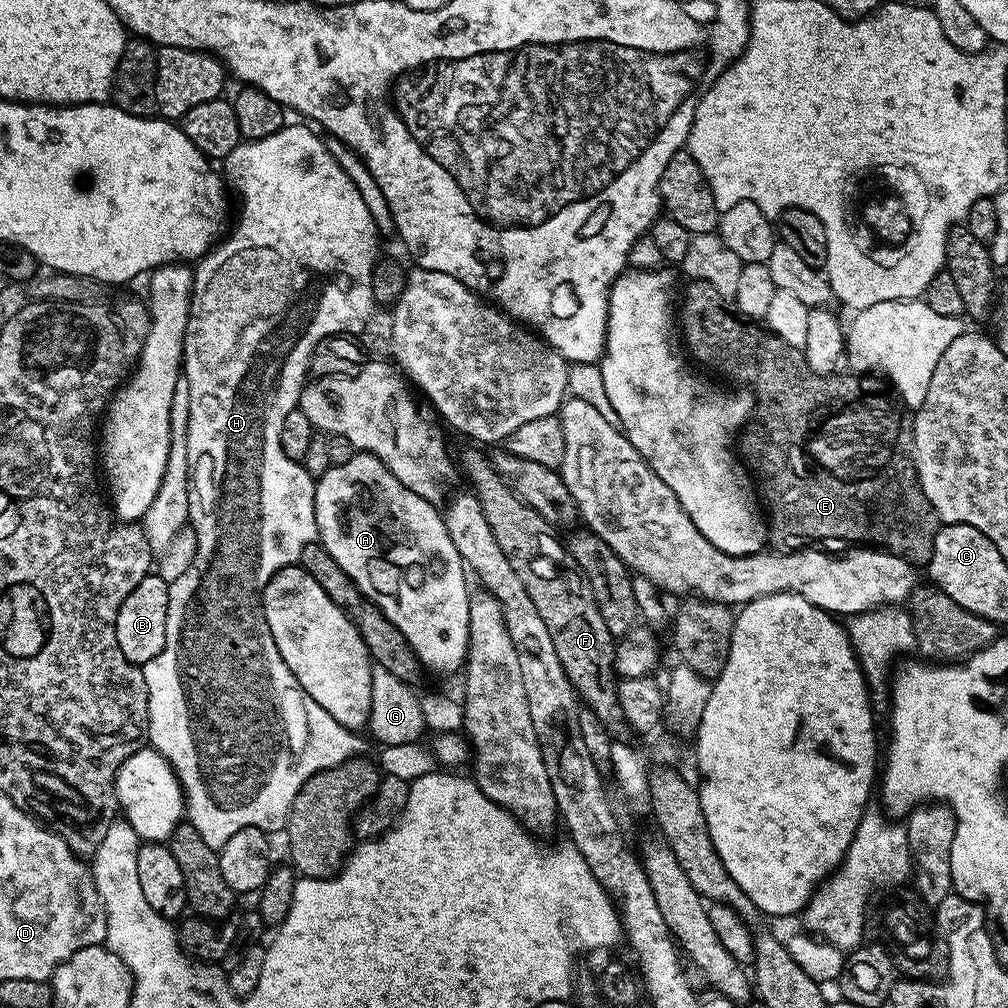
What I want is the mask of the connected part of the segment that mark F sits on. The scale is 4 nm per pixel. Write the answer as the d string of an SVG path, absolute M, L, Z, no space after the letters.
M468 447L472 448L466 449L460 460L458 456L459 467L460 464L464 467L464 472L472 483L471 491L482 506L482 514L486 514L486 522L490 522L494 542L502 546L506 562L514 566L514 574L518 574L522 586L526 586L526 594L530 594L542 622L546 622L546 630L550 630L550 639L554 642L558 662L562 662L562 670L566 670L566 678L570 678L577 695L587 708L598 714L602 726L606 726L613 737L629 735L630 729L624 720L616 693L617 641L602 618L590 582L568 552L565 541L556 537L559 535L546 522L546 518L542 518L538 510L526 506L526 502L516 497L514 490L510 490L510 486L506 486L506 482L502 482L502 478L494 470L491 459L480 453L483 451L479 447Z

